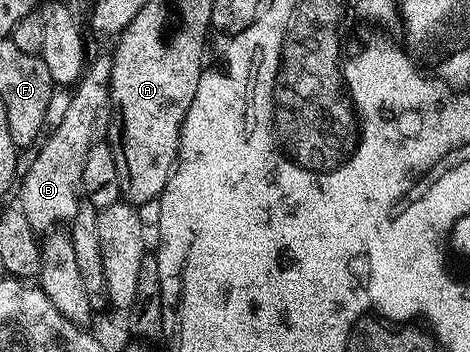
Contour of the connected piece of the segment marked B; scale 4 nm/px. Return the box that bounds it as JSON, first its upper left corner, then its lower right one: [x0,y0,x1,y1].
[19,59,112,234]

